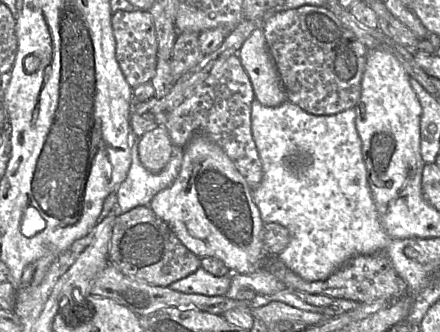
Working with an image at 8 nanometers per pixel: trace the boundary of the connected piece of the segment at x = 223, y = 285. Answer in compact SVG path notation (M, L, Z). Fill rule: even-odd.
M200 267L187 277L169 285L169 288L182 293L202 294L206 296L225 295L230 288L232 271L217 277Z

